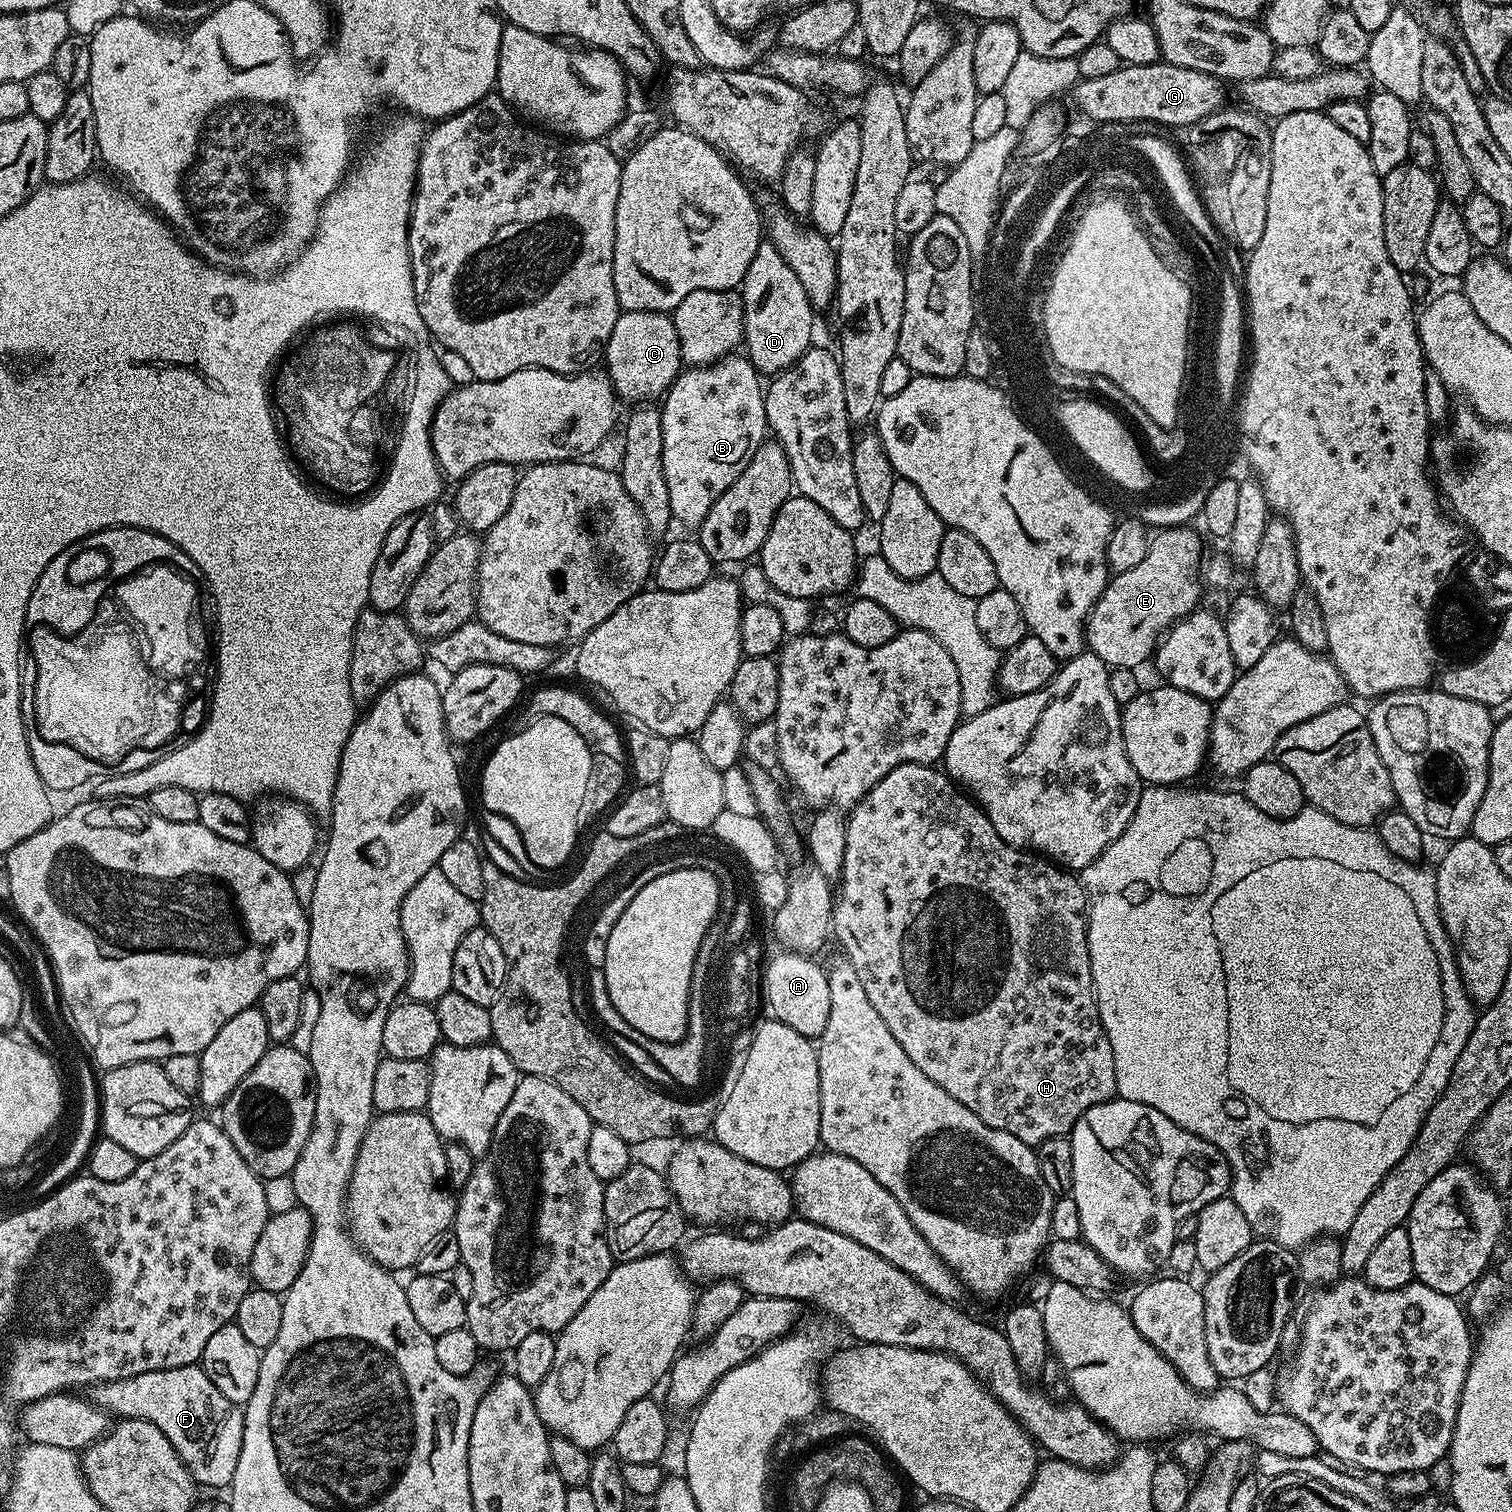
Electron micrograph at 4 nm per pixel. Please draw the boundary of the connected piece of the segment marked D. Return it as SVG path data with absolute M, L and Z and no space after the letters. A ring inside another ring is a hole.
M762 242L758 246L758 254L754 254L754 262L750 262L750 270L746 270L744 283L738 289L744 303L744 338L743 347L752 365L761 374L775 374L785 372L802 354L813 347L812 315L814 309L806 290L802 290L802 282L798 282L798 274L790 270L786 258L778 254L773 244Z

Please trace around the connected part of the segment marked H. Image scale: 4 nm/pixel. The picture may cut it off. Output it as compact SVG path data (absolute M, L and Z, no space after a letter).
M903 764L894 770L890 770L890 774L886 774L886 778L879 780L862 799L852 805L850 811L847 813L846 821L844 868L841 870L838 887L835 889L832 902L832 936L834 940L837 940L837 942L844 947L845 953L843 952L843 955L846 957L848 963L854 966L854 974L858 974L858 982L862 982L862 987L865 988L866 995L870 997L870 1006L874 1006L874 1010L878 1010L878 1015L882 1017L882 1022L886 1022L886 1030L890 1030L890 1034L894 1034L898 1046L902 1046L902 1050L906 1050L906 1058L910 1058L910 1062L914 1062L914 1066L918 1066L918 1070L922 1070L922 1074L926 1074L926 1078L930 1078L930 1082L942 1086L942 1090L946 1090L946 1094L950 1094L950 1098L958 1098L958 1102L962 1102L962 1106L966 1106L966 1110L974 1110L974 1114L978 1114L978 1118L982 1118L982 1122L986 1122L986 1126L994 1126L994 1130L1006 1130L1006 1134L1014 1134L1014 1138L1022 1138L1022 1142L1035 1146L1036 1157L1038 1158L1038 1170L1041 1172L1042 1179L1046 1182L1046 1186L1050 1186L1053 1197L1059 1198L1069 1195L1072 1191L1072 1179L1074 1178L1074 1160L1072 1158L1072 1141L1068 1135L1078 1122L1078 1118L1080 1118L1090 1106L1098 1106L1102 1102L1106 1102L1116 1096L1114 1050L1110 1050L1110 1038L1106 1038L1106 1030L1102 1026L1100 1015L1098 1014L1096 994L1092 991L1092 971L1090 970L1090 950L1088 949L1088 922L1086 919L1088 895L1084 892L1083 883L1081 883L1077 877L1075 880L1075 878L1072 877L1075 875L1073 875L1071 871L1065 870L1061 865L1023 848L1010 846L1005 840L998 838L998 834L994 830L994 826L990 826L990 822L986 818L983 808L981 808L975 800L965 795L965 793L936 766L929 766L927 764Z

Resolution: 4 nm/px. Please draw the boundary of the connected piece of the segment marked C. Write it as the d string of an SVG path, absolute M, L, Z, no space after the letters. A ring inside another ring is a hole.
M621 311L618 322L614 322L614 330L602 360L608 363L606 371L621 401L652 402L655 396L656 399L663 397L682 371L678 330L674 330L671 315L662 312Z

